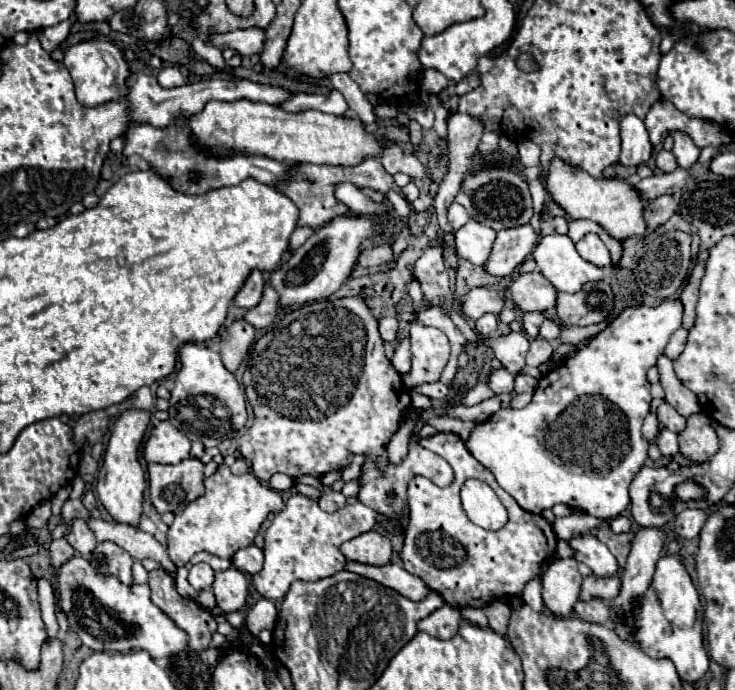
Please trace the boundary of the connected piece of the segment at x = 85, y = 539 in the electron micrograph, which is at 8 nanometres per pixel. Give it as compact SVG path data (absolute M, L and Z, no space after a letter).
M75 519L75 521L73 521L71 531L69 531L69 535L67 535L67 541L69 541L69 545L71 545L75 551L79 551L81 555L89 555L89 553L95 549L95 545L97 545L97 539L95 539L93 531L89 529L87 521L83 521L83 519Z

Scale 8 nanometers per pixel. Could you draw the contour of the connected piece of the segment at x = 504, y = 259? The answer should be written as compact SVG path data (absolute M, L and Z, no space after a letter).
M531 223L499 231L485 269L491 275L511 275L527 259L537 241L539 233L531 227Z

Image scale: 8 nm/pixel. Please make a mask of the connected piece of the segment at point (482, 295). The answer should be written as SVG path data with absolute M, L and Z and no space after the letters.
M475 287L465 295L463 301L463 313L469 319L479 319L485 313L499 315L505 309L503 295L489 287Z

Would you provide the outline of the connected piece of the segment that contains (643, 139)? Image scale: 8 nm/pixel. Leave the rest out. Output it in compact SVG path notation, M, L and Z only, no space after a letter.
M629 113L621 119L621 165L641 165L649 161L653 153L653 145L649 141L649 133L645 129L645 123Z

